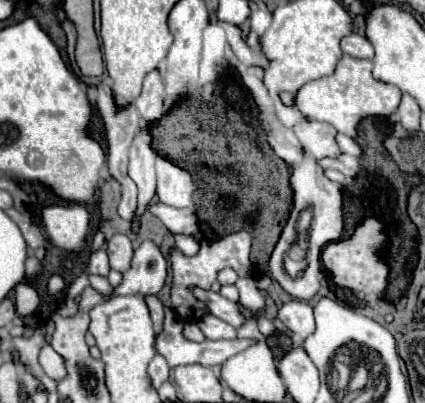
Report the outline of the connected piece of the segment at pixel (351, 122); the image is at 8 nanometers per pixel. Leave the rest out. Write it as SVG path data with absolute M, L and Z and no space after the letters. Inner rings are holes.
M342 54L336 70L332 76L324 76L318 80L312 80L304 84L296 94L296 108L320 122L332 124L338 132L346 136L356 136L356 126L366 116L388 116L398 108L402 92L392 86L376 80L372 76L372 62L352 58L348 54Z

